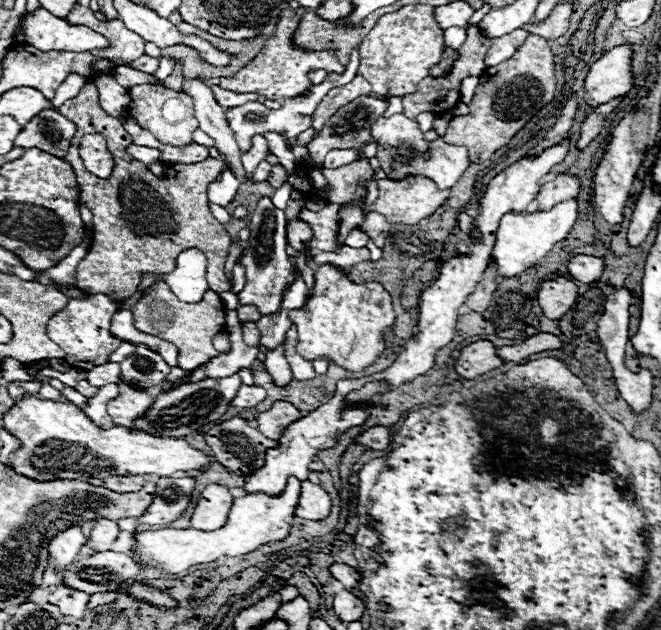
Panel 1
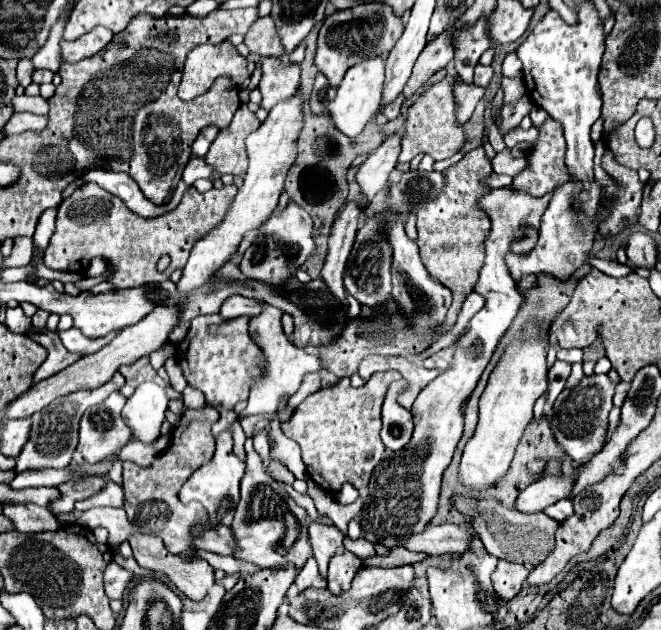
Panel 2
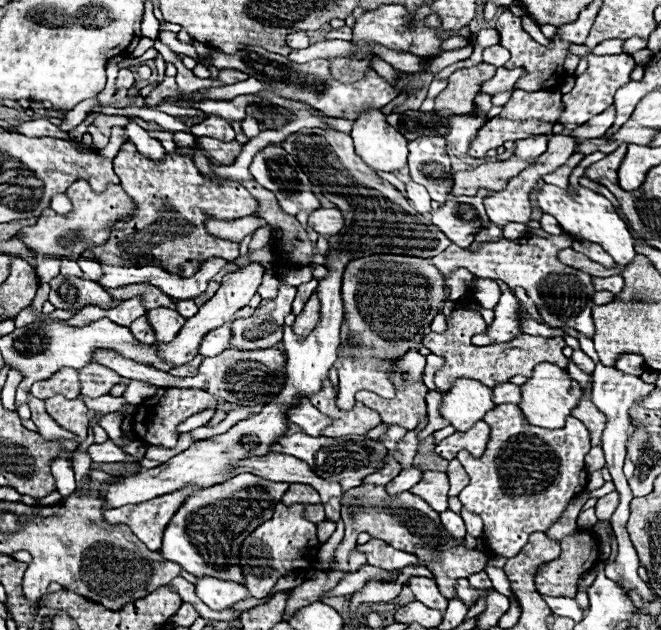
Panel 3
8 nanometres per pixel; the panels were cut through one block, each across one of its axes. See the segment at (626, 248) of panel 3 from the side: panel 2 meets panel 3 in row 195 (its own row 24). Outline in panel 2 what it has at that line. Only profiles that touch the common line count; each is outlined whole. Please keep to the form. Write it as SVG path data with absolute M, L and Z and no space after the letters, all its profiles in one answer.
M592 2L582 4L578 10L578 22L574 26L560 20L560 16L550 10L526 36L526 40L516 50L522 60L522 76L526 84L526 92L534 100L536 106L546 110L556 122L560 122L564 130L564 138L568 144L566 164L574 174L572 180L584 182L584 192L580 192L580 206L594 214L598 204L598 188L594 188L594 180L590 180L592 162L594 162L594 144L590 140L590 128L600 118L600 86L598 86L598 68L604 54L604 34L602 22L592 6Z

